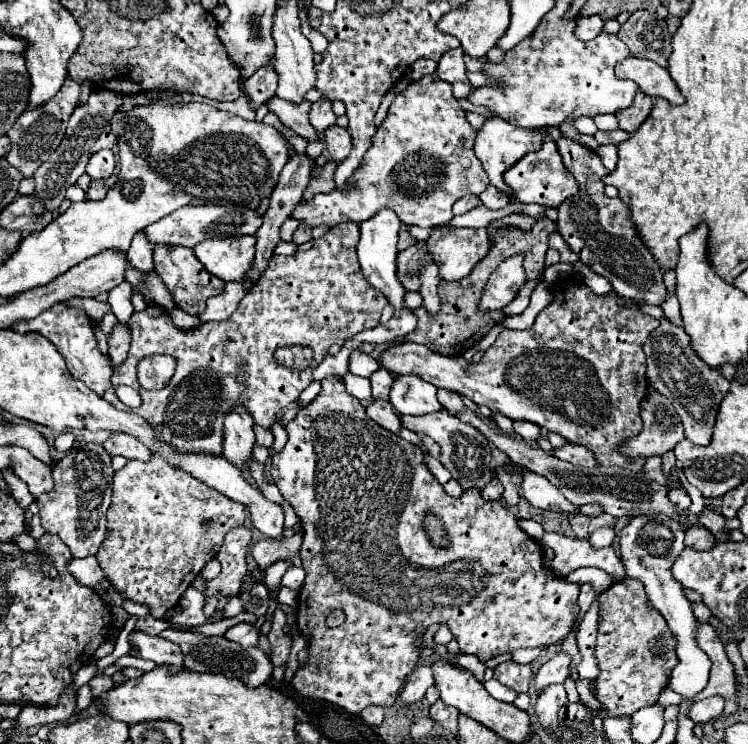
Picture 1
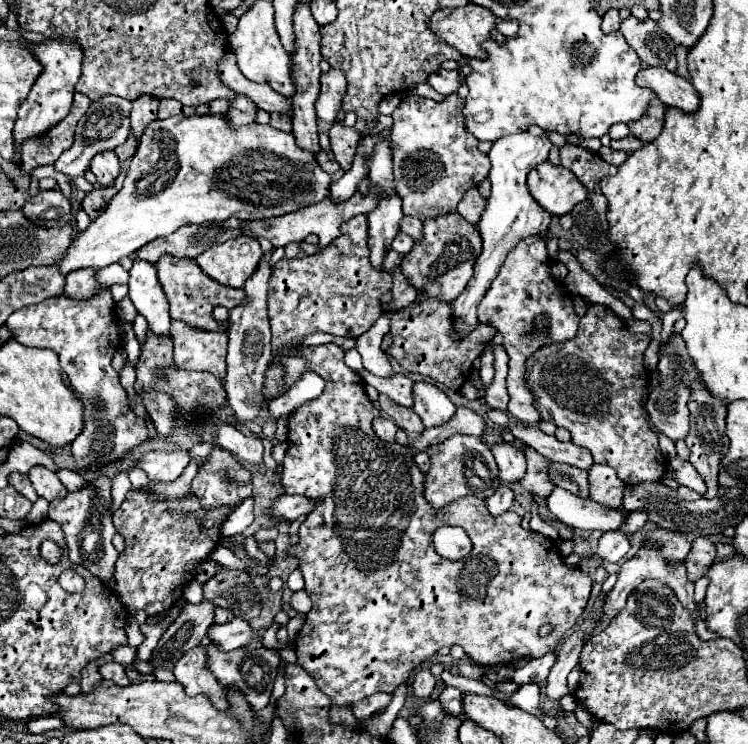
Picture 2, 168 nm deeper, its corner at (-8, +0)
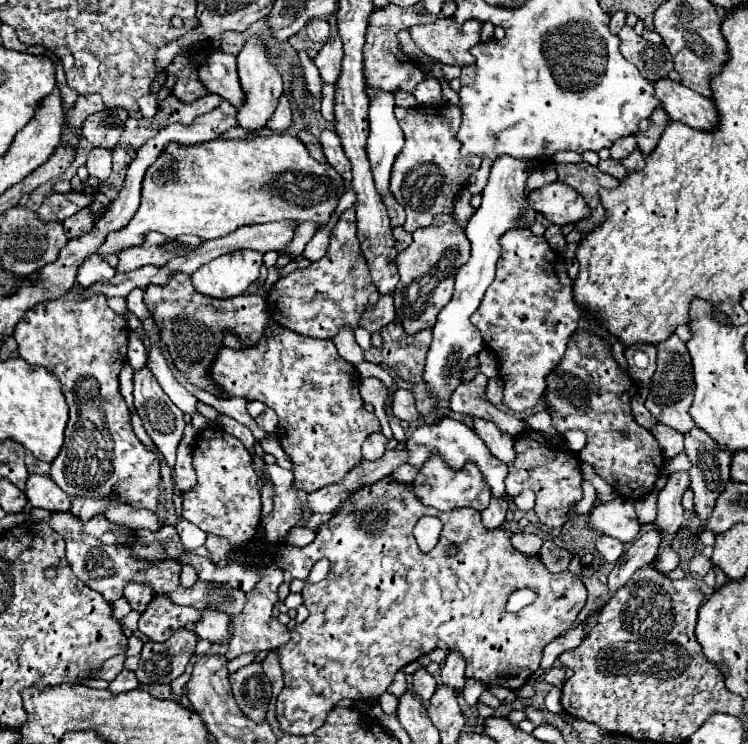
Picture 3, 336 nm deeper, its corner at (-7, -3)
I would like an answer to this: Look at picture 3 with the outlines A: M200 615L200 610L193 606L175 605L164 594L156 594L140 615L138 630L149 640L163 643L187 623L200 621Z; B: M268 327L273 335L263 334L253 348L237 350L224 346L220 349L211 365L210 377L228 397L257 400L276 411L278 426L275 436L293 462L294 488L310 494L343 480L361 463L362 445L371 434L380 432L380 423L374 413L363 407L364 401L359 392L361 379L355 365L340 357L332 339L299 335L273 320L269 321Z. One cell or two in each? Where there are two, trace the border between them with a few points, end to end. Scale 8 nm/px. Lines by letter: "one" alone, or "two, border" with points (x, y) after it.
A: one
B: one

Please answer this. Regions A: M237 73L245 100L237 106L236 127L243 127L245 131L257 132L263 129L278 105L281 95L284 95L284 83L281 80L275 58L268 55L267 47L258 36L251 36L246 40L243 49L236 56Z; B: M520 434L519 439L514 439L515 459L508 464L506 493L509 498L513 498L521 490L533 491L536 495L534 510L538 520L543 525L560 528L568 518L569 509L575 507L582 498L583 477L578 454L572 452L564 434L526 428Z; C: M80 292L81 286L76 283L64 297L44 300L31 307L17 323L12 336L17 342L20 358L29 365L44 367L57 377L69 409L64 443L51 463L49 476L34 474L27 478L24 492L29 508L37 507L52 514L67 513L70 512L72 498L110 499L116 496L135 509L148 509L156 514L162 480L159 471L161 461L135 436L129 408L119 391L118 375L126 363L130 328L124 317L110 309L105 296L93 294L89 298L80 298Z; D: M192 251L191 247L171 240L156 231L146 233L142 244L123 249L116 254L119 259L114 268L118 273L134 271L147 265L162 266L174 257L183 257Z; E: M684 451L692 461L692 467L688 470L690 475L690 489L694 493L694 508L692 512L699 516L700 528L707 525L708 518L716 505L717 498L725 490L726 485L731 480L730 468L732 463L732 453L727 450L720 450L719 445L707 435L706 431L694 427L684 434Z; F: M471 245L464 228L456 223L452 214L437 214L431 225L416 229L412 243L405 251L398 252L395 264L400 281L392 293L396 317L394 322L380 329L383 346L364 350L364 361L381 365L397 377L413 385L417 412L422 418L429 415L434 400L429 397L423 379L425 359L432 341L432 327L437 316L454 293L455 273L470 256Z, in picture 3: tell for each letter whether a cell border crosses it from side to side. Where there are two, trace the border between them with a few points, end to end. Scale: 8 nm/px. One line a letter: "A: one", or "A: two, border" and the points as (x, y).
A: one
B: one
C: two, border (47, 476), (60, 487), (72, 497)
D: one
E: one
F: two, border (394, 322), (397, 322), (409, 335), (413, 335), (424, 328), (431, 329)

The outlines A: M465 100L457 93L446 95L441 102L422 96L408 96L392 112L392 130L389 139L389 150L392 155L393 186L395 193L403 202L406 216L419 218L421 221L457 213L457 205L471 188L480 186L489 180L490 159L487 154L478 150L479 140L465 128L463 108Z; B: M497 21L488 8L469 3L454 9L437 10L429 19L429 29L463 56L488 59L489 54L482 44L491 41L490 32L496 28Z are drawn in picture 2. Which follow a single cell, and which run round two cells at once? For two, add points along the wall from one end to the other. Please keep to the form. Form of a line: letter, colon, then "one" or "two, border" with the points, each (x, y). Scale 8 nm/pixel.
A: one
B: one

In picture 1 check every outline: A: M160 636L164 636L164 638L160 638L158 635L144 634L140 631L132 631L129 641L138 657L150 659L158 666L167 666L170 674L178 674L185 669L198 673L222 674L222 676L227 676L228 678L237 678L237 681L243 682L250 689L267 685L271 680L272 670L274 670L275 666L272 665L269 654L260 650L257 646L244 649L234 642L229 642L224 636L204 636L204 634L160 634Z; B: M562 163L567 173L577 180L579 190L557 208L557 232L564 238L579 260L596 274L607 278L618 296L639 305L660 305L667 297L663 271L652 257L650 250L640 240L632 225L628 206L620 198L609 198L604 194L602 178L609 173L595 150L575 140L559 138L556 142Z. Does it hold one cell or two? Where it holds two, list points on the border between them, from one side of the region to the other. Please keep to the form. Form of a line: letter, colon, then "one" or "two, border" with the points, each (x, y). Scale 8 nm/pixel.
A: two, border (163, 638), (173, 641), (179, 647), (185, 668)
B: one

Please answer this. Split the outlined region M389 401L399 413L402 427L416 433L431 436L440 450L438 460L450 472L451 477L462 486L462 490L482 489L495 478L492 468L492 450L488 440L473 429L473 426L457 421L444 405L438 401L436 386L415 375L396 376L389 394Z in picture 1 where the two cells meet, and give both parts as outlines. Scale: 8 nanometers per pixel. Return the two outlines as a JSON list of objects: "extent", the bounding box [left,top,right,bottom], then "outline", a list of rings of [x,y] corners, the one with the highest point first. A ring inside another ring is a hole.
[{"extent":[389,375,444,417],"outline":[[[415,375],[396,376],[389,394],[389,401],[400,416],[419,417],[440,411],[444,406],[438,401],[436,386]]]},{"extent":[400,406,495,490],"outline":[[[443,406],[440,411],[433,414],[409,417],[409,415],[400,416],[402,427],[416,433],[424,433],[431,436],[433,441],[437,442],[440,450],[438,460],[442,466],[450,472],[451,477],[462,486],[462,490],[482,489],[495,478],[494,469],[492,468],[492,450],[493,445],[490,445],[488,440],[473,429],[473,426],[464,424],[462,421],[457,421],[457,418],[452,417],[451,413]]]}]

